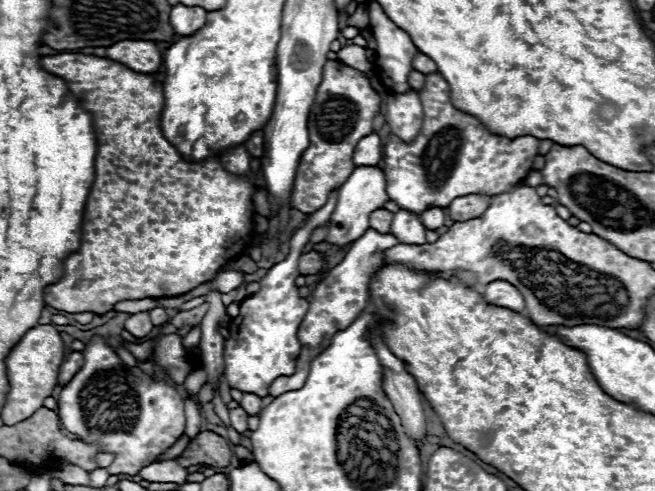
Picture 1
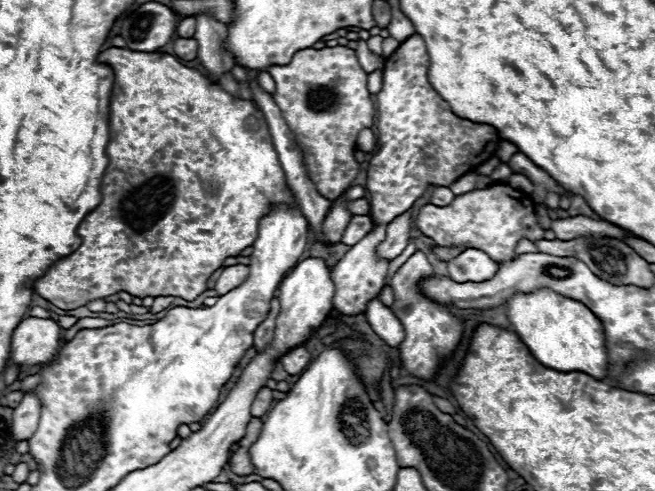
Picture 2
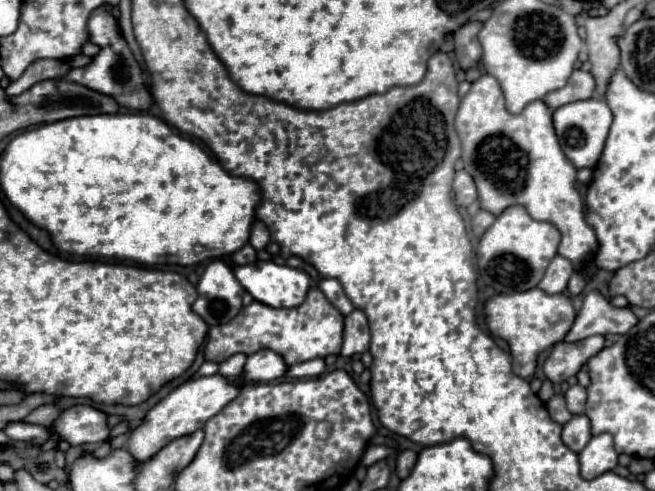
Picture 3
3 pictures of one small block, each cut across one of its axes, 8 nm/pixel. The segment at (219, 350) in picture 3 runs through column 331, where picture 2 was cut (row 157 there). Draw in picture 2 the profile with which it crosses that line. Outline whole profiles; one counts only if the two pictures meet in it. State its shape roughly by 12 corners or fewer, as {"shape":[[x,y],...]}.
{"shape":[[346,46],[270,66],[272,98],[318,194],[354,182],[374,124]]}

